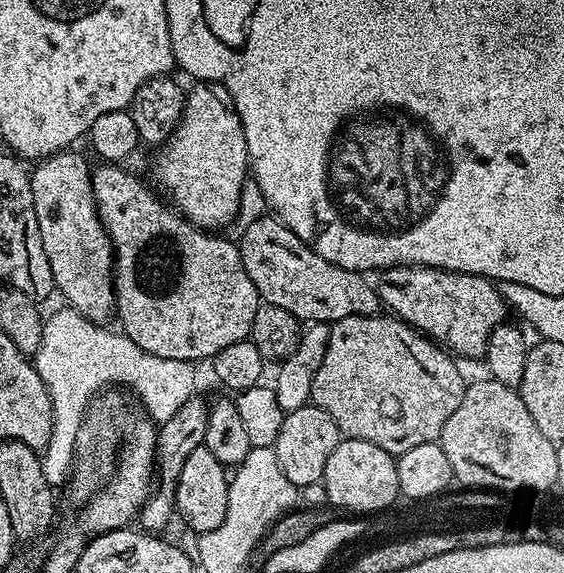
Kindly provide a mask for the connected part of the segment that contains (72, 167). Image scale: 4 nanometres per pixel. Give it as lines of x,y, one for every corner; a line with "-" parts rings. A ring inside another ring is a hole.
67,149
57,155
49,155
30,171
32,201
36,205
36,221
40,225
40,241
52,269
52,277
57,294
63,295
65,302
84,318
94,323
105,324
106,318
115,314
114,306
114,248
106,235
98,213
94,210
94,197
90,194
88,167
82,164
77,150

